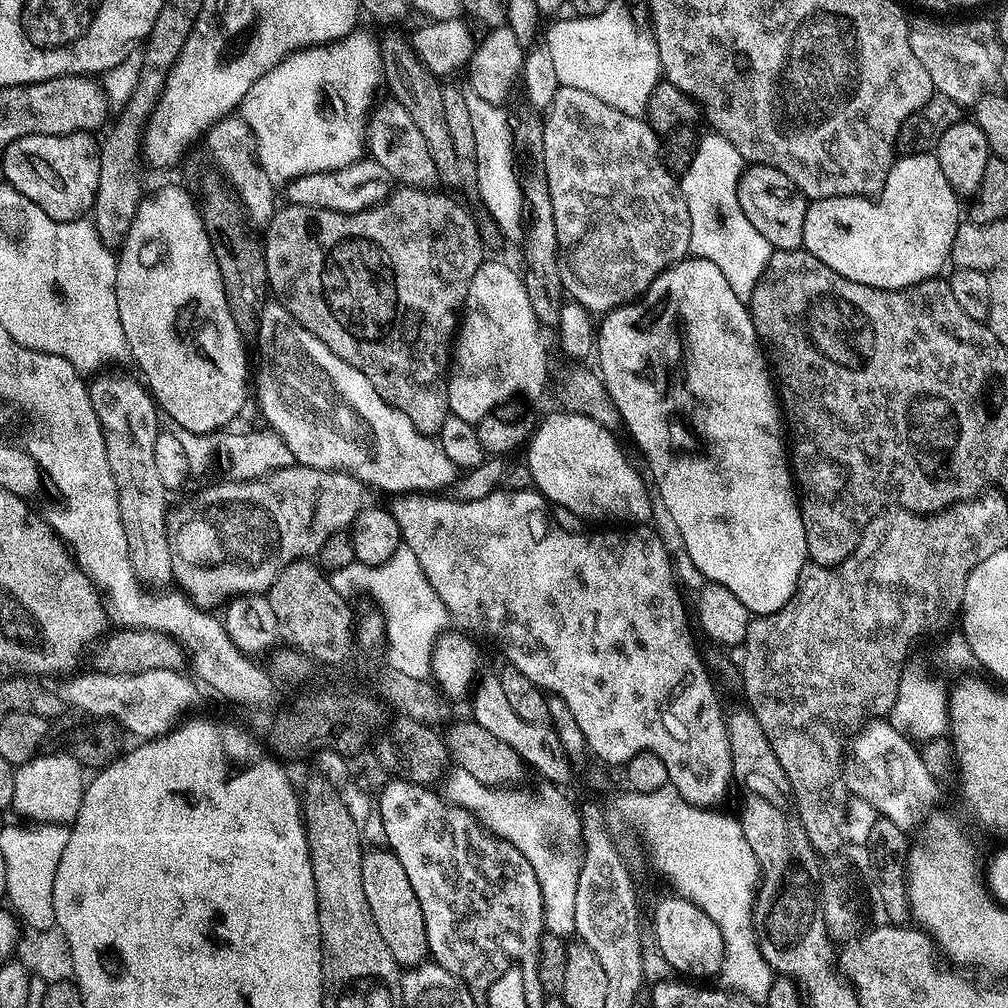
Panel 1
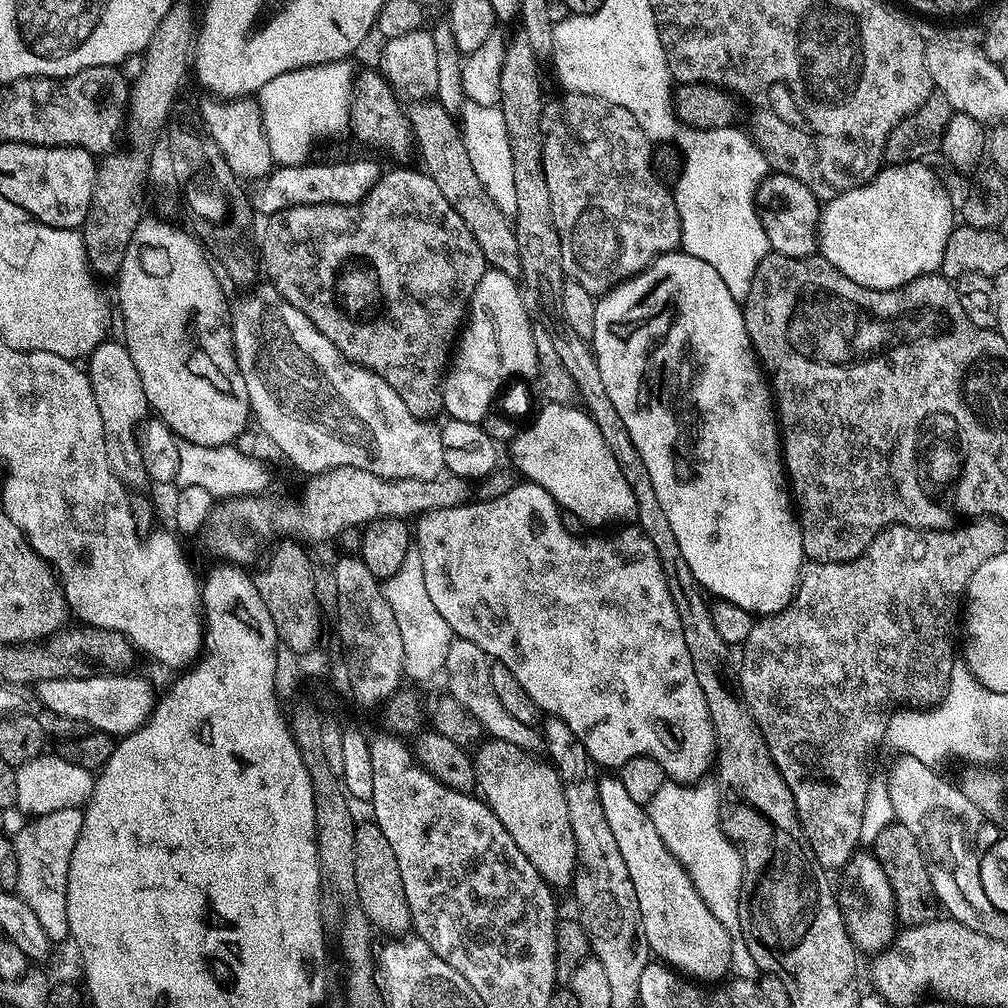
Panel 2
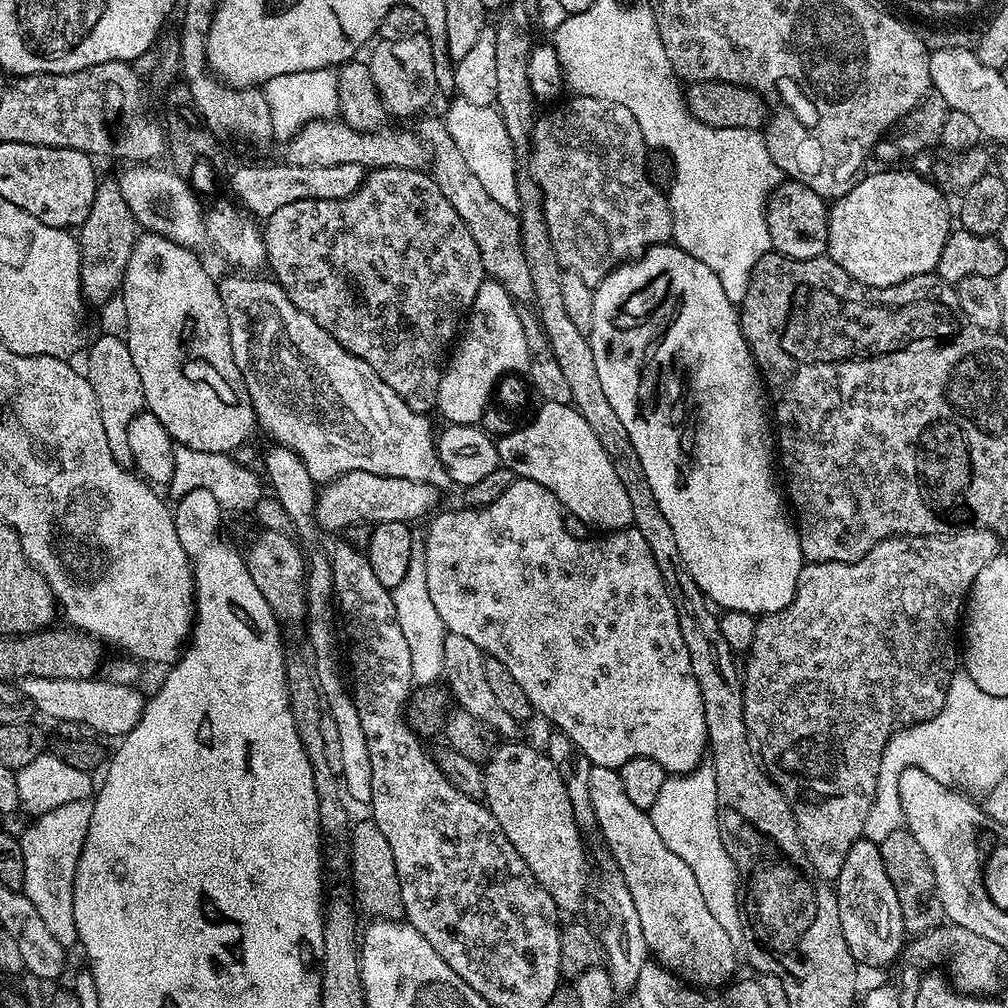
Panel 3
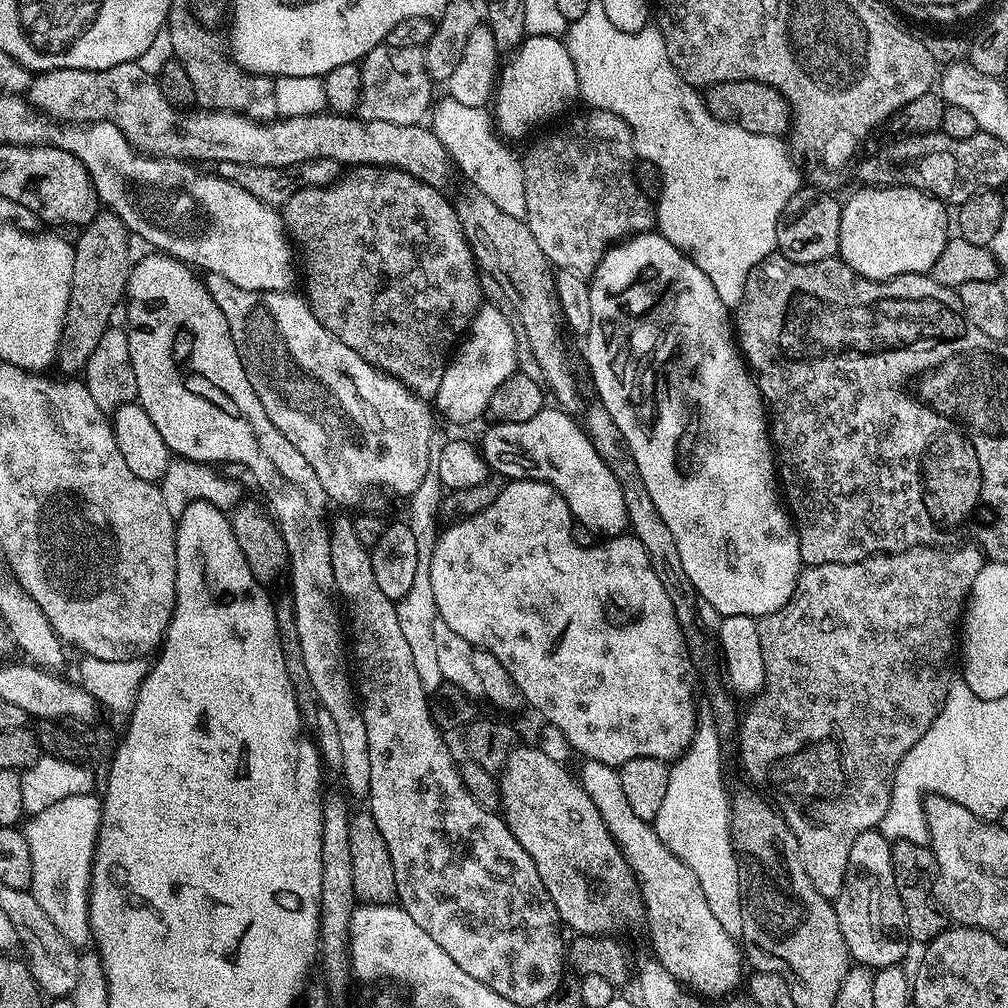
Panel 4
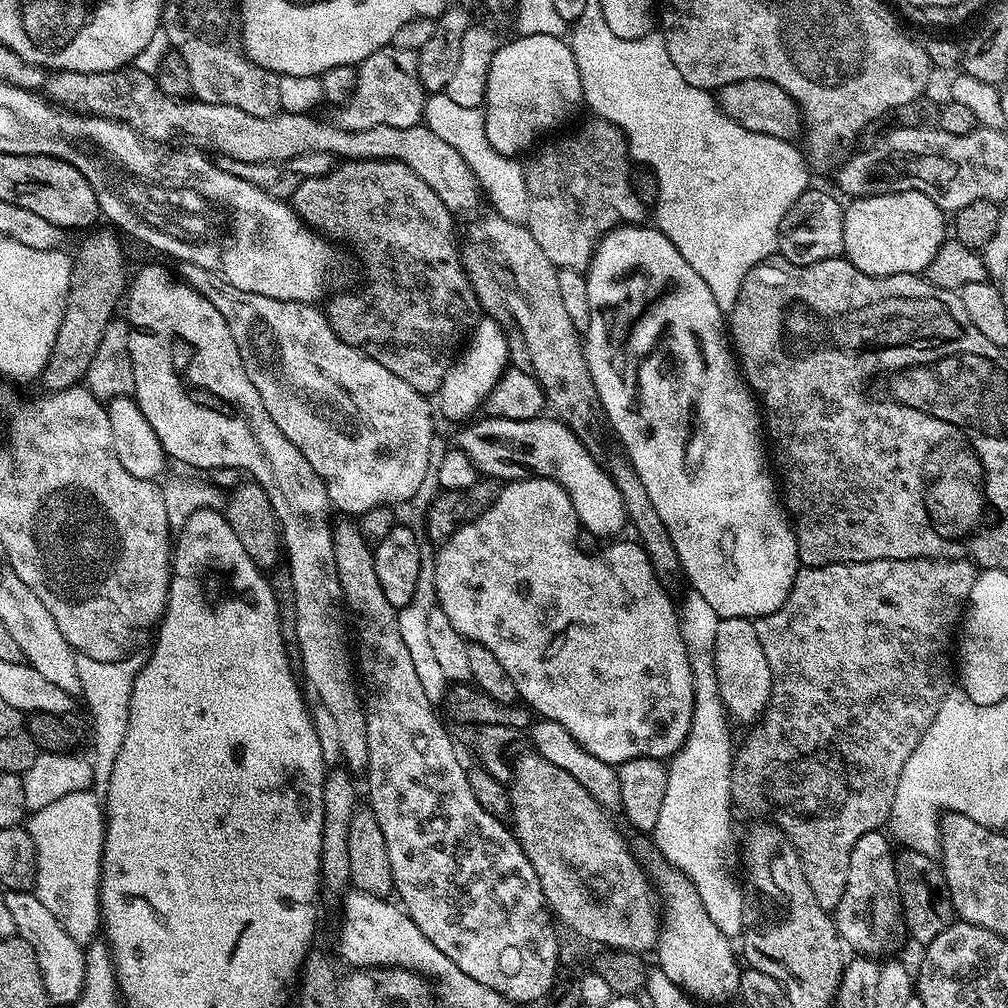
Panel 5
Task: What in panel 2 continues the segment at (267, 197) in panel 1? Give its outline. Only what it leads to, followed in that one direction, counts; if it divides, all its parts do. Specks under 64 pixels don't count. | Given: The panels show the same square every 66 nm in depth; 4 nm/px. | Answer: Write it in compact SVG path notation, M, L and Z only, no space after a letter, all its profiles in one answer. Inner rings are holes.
M208 98L200 108L200 116L204 119L203 131L222 150L222 158L234 170L236 179L263 181L274 167L270 154L270 142L266 142L266 134L260 118L260 105L252 98Z

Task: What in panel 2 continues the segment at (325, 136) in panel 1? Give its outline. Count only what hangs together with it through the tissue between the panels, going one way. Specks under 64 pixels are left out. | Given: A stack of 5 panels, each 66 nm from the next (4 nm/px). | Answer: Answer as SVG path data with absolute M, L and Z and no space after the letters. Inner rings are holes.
M334 60L328 64L311 64L308 68L299 68L278 74L278 78L270 78L266 86L262 86L258 93L260 118L266 142L270 142L270 154L277 165L303 164L315 146L316 140L323 136L340 136L349 131L348 111L352 105L352 86L354 71L348 60Z

